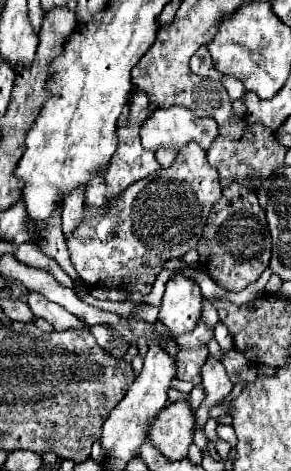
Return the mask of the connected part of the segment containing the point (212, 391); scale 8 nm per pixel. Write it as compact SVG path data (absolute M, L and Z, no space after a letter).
M207 357L205 365L203 365L203 371L201 371L201 377L203 377L203 389L207 391L207 397L205 401L201 403L201 407L195 411L195 417L197 417L197 425L203 427L209 419L209 409L213 405L217 405L219 401L223 401L231 389L233 389L233 383L231 379L227 377L225 373L225 367L221 363L221 359L215 359L215 357Z

